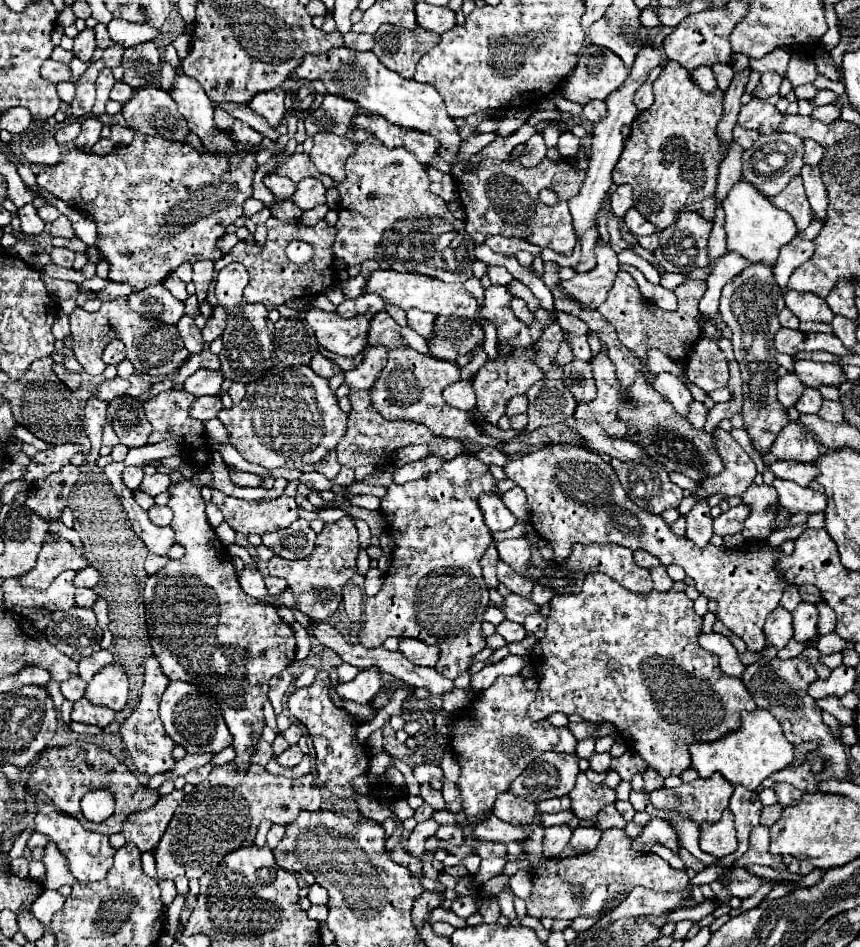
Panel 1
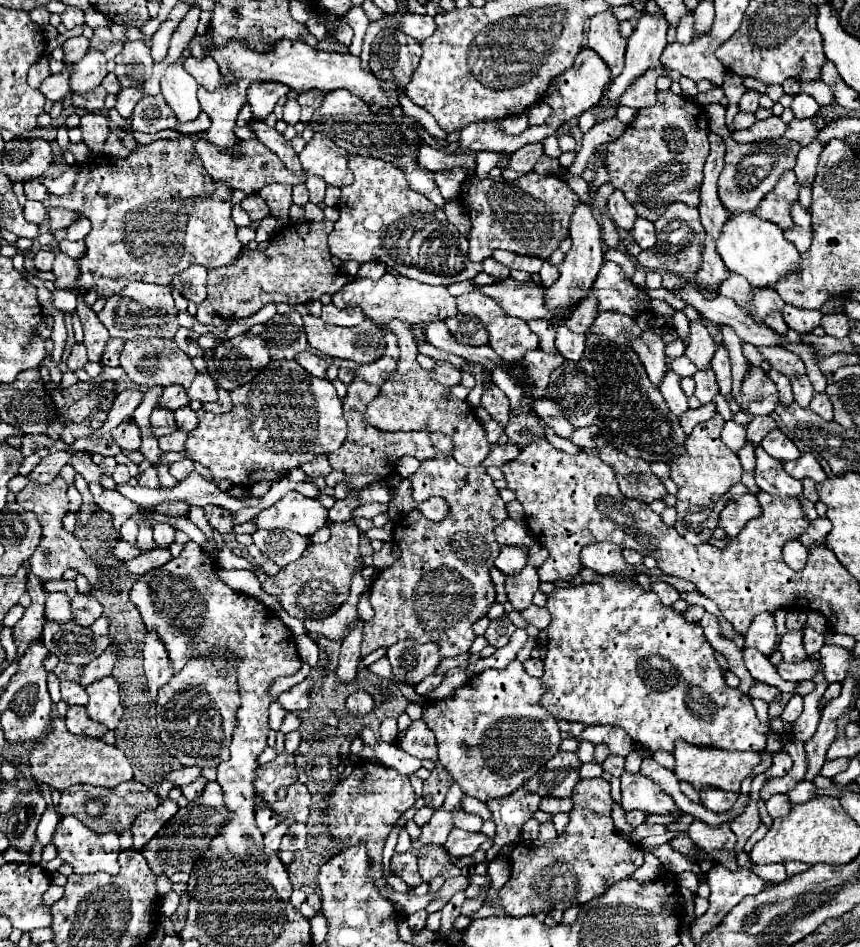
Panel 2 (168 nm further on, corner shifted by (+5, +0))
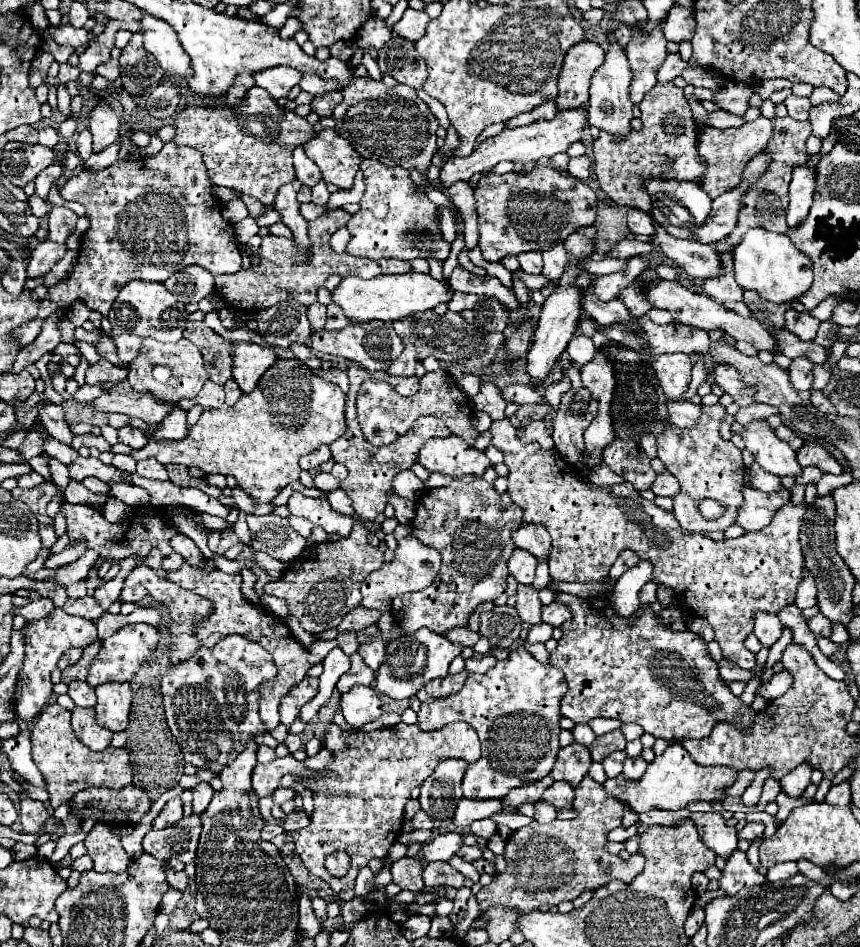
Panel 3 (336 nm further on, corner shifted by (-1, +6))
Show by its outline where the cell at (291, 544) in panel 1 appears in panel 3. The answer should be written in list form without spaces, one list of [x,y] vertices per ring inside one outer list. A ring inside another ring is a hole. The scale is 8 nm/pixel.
[[[247,514],[247,524],[251,530],[251,548],[267,552],[277,560],[293,562],[307,546],[307,540],[289,526],[287,518],[281,518],[277,514]]]

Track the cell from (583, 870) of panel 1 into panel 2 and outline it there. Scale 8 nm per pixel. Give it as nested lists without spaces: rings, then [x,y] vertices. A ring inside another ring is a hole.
[[[603,778],[579,780],[573,790],[573,810],[569,812],[571,820],[563,836],[555,840],[525,840],[515,846],[509,856],[511,862],[511,878],[501,888],[499,898],[495,904],[501,904],[511,916],[535,916],[537,912],[551,912],[553,908],[567,910],[571,906],[581,906],[597,896],[601,896],[607,886],[613,886],[617,880],[629,878],[641,864],[643,864],[643,850],[639,844],[621,838],[615,832],[613,818],[611,818],[611,804],[613,798],[609,794],[609,782]]]

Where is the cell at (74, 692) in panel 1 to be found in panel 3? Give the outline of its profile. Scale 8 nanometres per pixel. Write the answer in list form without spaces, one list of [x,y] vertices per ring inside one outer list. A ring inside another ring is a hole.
[[[75,680],[73,684],[69,684],[69,692],[71,700],[75,702],[75,706],[81,706],[81,708],[93,708],[97,704],[95,700],[95,690],[87,684],[87,682],[79,682]]]

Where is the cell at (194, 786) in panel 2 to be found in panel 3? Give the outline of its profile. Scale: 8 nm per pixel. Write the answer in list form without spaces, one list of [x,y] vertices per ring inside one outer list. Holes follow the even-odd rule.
[[[207,782],[197,784],[197,788],[193,788],[193,814],[201,814],[207,804],[213,798],[213,788]]]

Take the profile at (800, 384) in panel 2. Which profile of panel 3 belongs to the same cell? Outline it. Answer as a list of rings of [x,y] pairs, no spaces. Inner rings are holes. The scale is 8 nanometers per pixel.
[[[793,358],[789,366],[789,378],[795,390],[809,390],[813,382],[813,364],[809,358]]]

